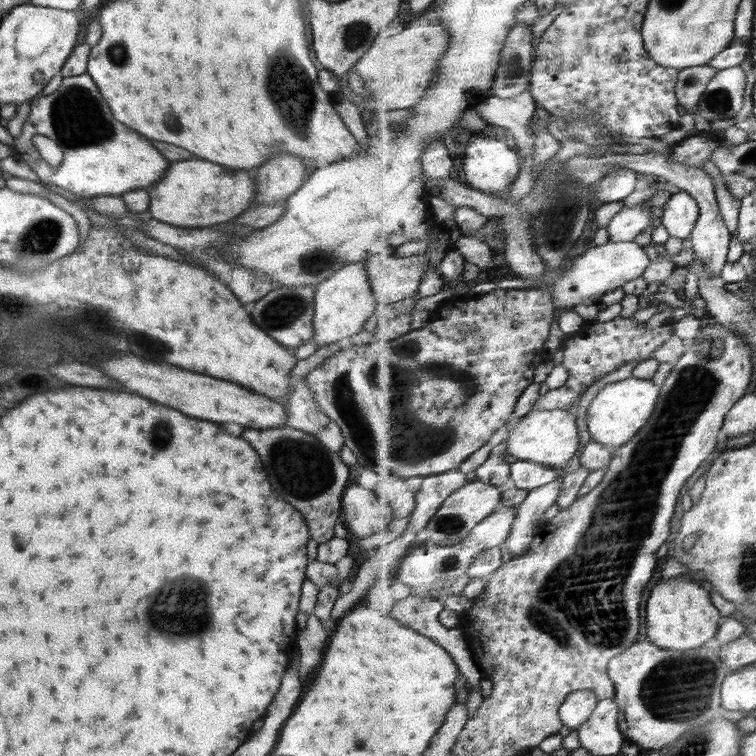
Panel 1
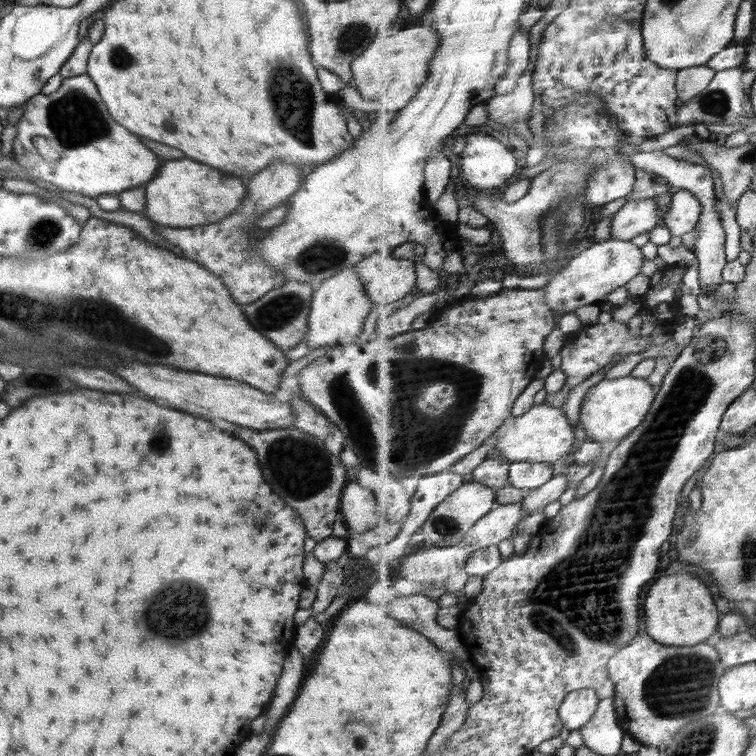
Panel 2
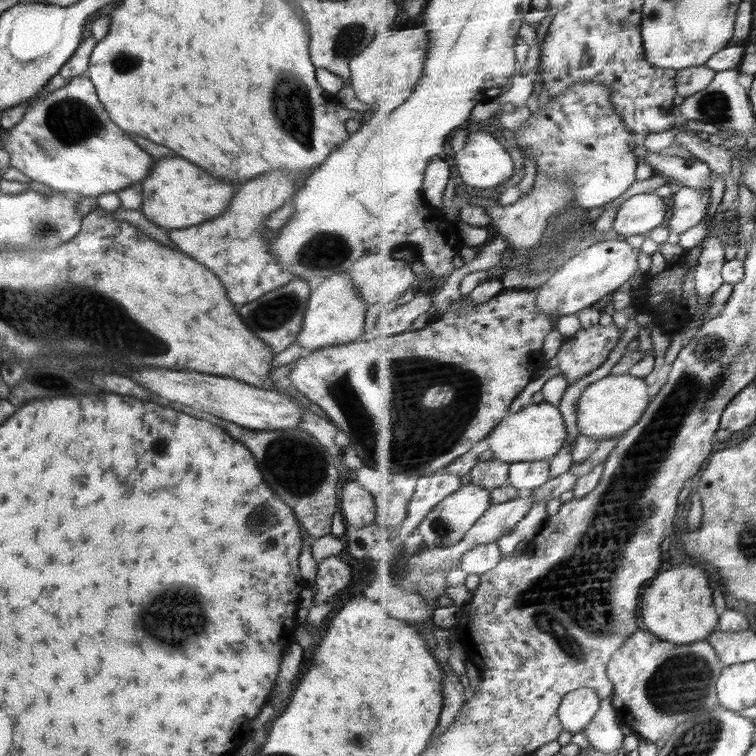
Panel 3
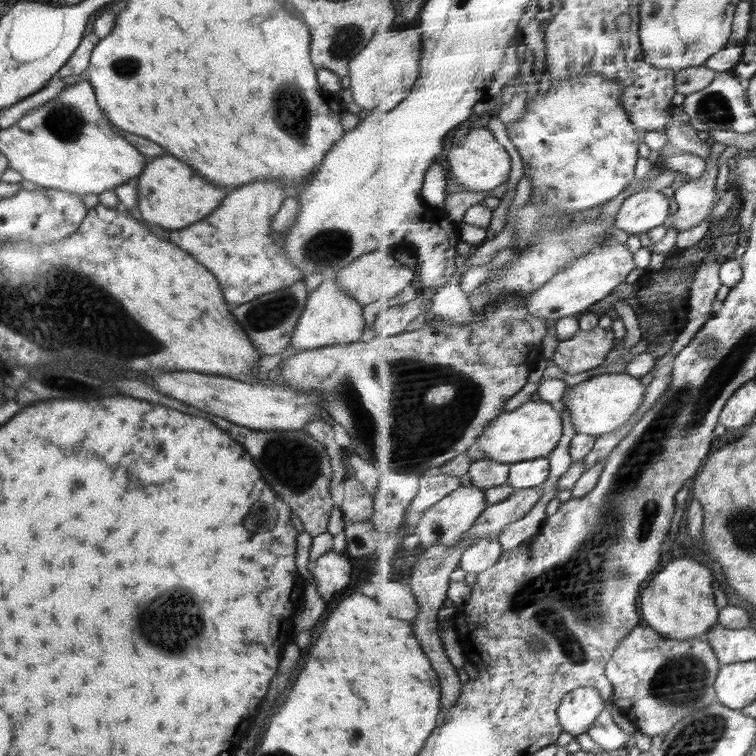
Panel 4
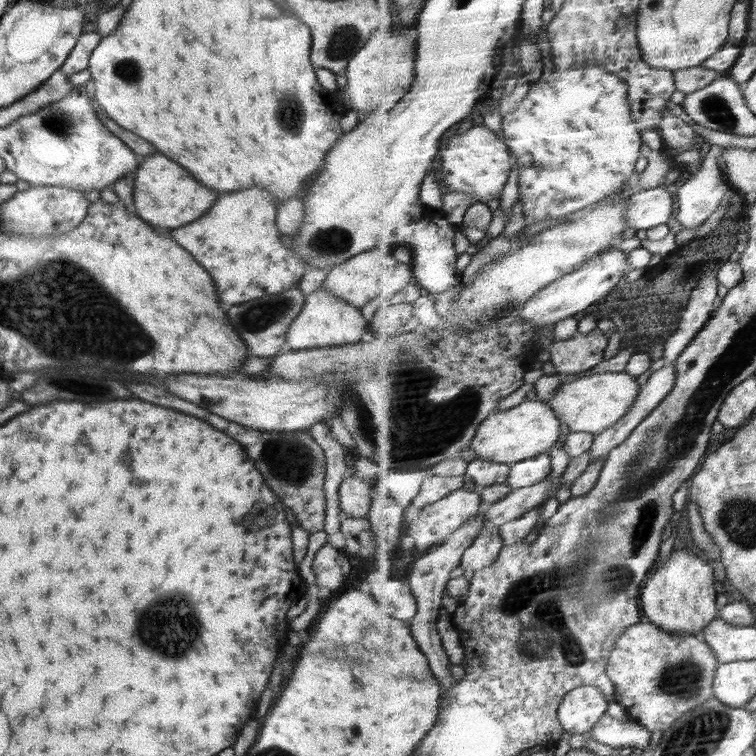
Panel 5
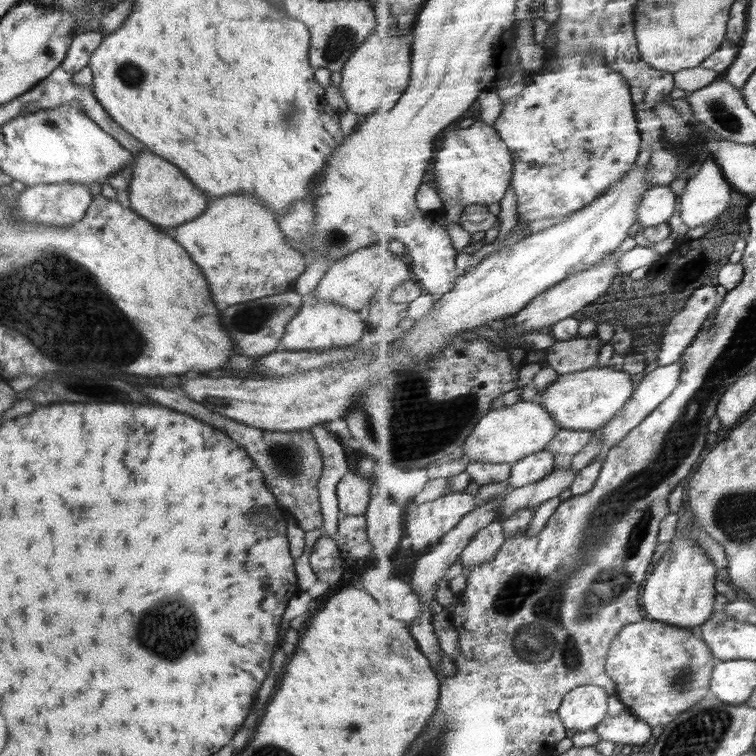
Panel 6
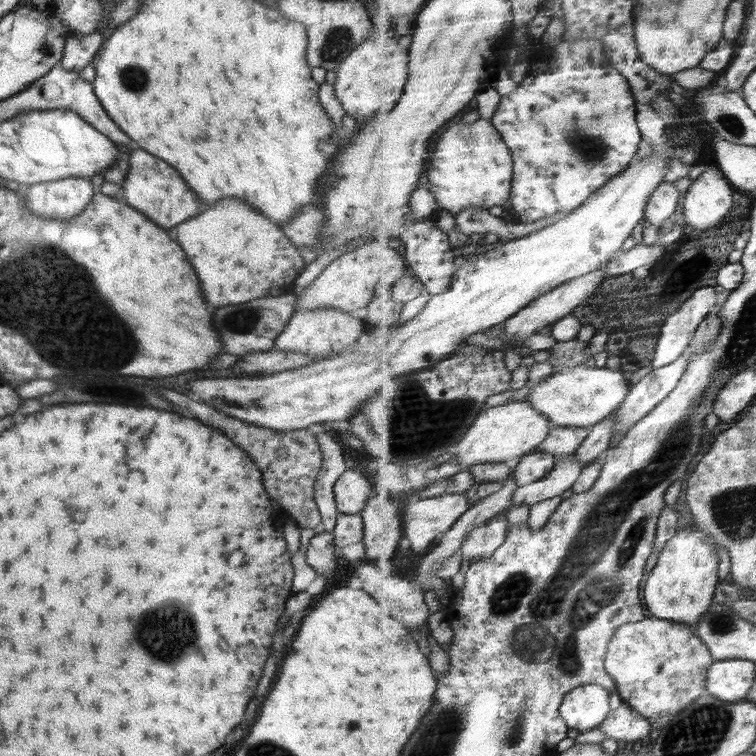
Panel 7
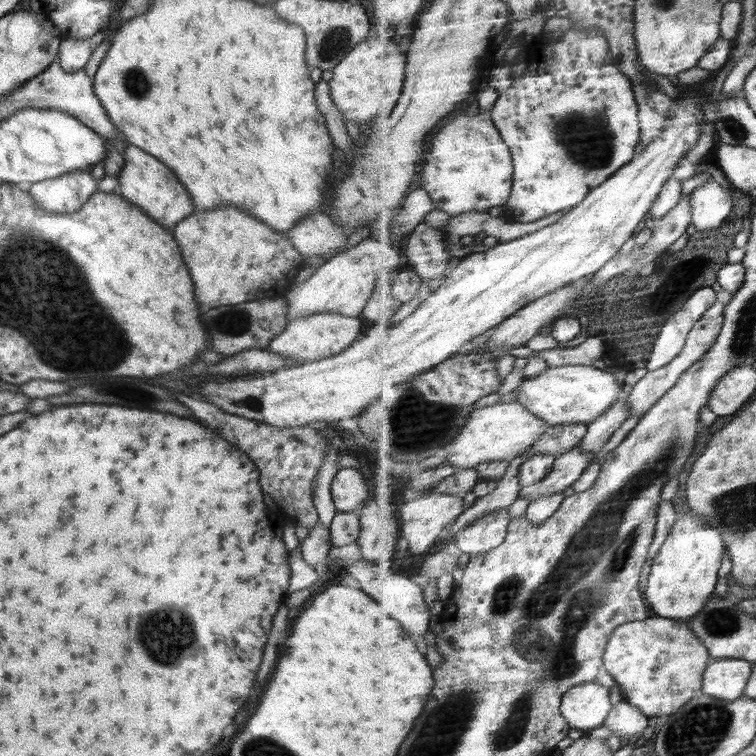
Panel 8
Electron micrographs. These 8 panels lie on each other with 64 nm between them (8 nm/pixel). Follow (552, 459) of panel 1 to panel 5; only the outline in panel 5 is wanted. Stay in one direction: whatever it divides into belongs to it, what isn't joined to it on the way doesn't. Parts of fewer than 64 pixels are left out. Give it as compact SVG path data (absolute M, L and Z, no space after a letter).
M526 400L517 407L492 414L480 425L478 435L470 448L476 453L476 458L498 463L513 465L542 453L551 452L559 444L565 430L559 414L550 406L536 400Z

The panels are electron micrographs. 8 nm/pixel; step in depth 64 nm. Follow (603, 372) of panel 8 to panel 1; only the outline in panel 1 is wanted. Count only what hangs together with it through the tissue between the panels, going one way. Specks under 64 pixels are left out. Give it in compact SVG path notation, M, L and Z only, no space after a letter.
M628 378L620 382L607 384L590 405L587 424L592 440L620 448L632 441L644 426L648 425L659 404L663 388L656 386L650 379Z

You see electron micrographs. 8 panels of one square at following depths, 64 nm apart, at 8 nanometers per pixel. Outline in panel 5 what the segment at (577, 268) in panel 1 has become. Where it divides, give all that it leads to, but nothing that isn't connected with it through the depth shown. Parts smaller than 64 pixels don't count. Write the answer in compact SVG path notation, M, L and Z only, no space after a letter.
M615 247L600 257L588 261L576 273L568 274L556 283L549 285L544 291L531 298L521 310L521 318L534 327L556 325L558 322L573 318L579 312L590 308L600 298L604 299L612 293L612 289L620 284L620 280L630 271L629 254L620 247Z

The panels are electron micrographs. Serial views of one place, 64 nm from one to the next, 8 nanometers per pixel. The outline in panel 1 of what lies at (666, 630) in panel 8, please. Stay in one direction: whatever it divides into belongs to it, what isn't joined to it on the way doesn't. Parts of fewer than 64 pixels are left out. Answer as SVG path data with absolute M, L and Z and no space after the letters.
M650 638L640 640L628 651L614 657L609 666L612 680L616 682L618 687L615 701L619 704L619 724L622 727L624 735L628 741L646 748L644 752L664 752L670 744L682 738L688 730L692 728L700 728L704 724L708 724L710 720L716 718L718 710L724 710L723 707L723 686L728 675L733 670L723 661L721 653L717 648L708 648L702 646L700 648L678 650L664 648Z

